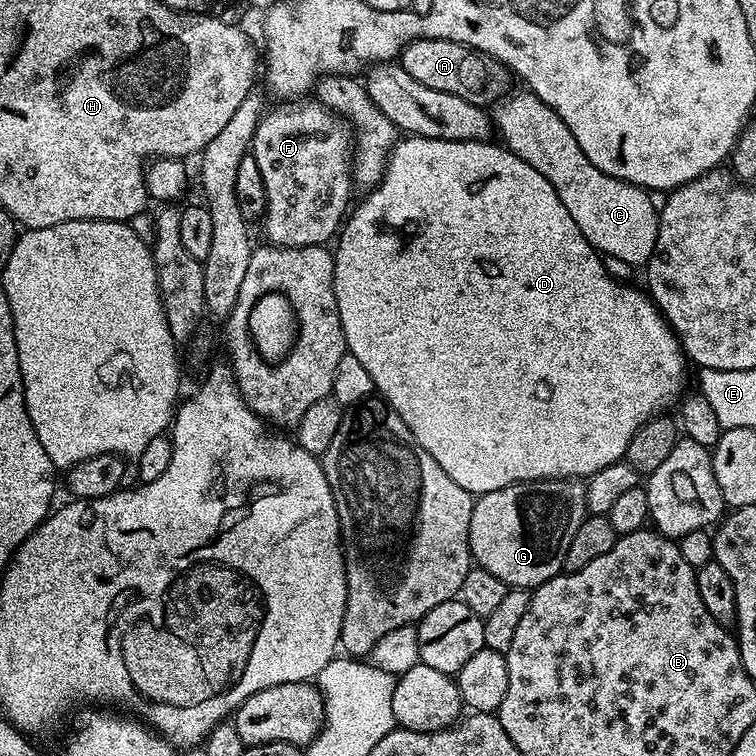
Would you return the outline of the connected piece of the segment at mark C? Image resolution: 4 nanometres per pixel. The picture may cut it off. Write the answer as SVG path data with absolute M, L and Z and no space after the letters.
M509 91L507 96L496 101L490 112L504 147L518 154L522 162L530 162L530 166L554 186L558 198L562 198L562 206L566 206L586 242L590 242L597 252L605 257L613 256L624 264L647 265L658 242L660 225L660 214L650 203L648 192L598 170L598 166L582 154L582 146L578 146L574 134L570 134L570 126L558 118L553 108L546 106L546 102L532 92L516 91Z

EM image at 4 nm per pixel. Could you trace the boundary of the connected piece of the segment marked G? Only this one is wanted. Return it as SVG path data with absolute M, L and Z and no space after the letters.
M538 480L526 484L511 484L502 490L481 492L475 497L470 514L470 550L475 567L490 570L490 574L502 578L509 589L523 588L534 590L550 578L560 575L564 567L566 550L574 539L578 526L582 526L585 516L589 515L586 506L585 481L575 480Z

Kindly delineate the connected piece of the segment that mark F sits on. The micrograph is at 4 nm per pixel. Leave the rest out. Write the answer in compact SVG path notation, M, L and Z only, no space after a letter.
M297 98L277 105L273 112L271 109L261 116L250 149L251 156L258 162L258 170L262 170L262 183L266 186L266 210L262 217L264 236L268 239L265 241L278 248L327 245L327 240L331 241L339 233L350 208L348 199L354 189L353 129L343 116L315 98Z

